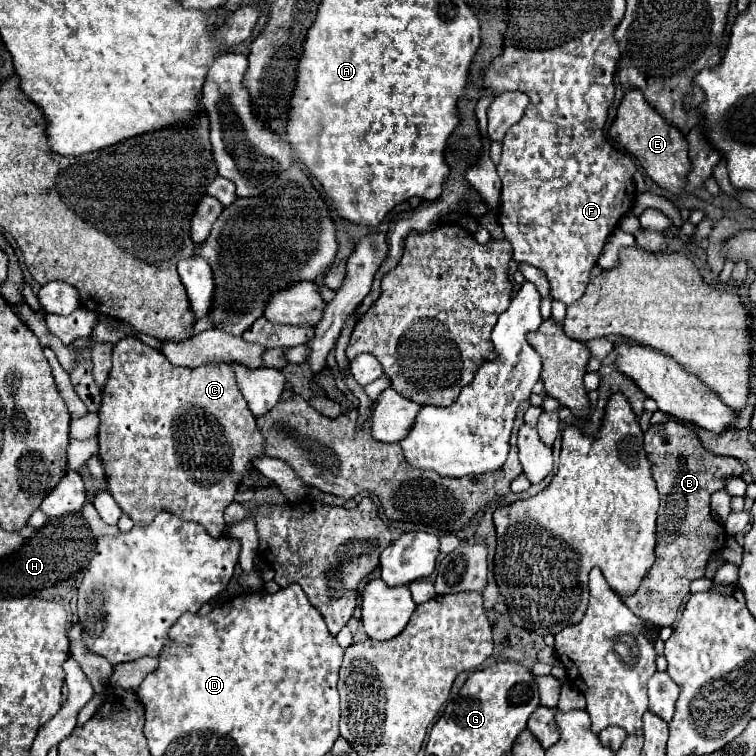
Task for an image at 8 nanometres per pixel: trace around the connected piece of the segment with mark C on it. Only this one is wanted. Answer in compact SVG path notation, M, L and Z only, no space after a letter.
M125 337L123 341L119 341L113 347L113 365L111 365L109 379L103 387L103 401L101 401L101 407L99 407L99 419L101 419L99 435L97 435L99 455L101 455L101 461L105 461L103 469L105 469L105 477L107 477L107 483L109 483L109 493L119 503L123 513L133 519L135 525L149 525L155 519L157 513L169 511L169 513L175 513L175 515L183 517L185 521L195 521L195 523L203 525L207 529L207 533L211 533L211 537L221 537L223 535L223 529L225 529L223 513L227 509L227 503L233 503L233 497L237 493L237 485L241 483L241 479L245 475L251 473L253 461L257 457L263 457L263 447L265 447L265 439L263 439L263 435L259 433L259 429L255 425L255 417L249 411L249 405L243 399L243 395L239 391L239 385L235 381L235 373L233 373L233 369L229 369L229 365L211 363L211 365L203 365L203 367L195 367L195 369L175 367L167 361L167 357L159 349L147 347L147 345L143 345L141 341L137 341L133 337Z

